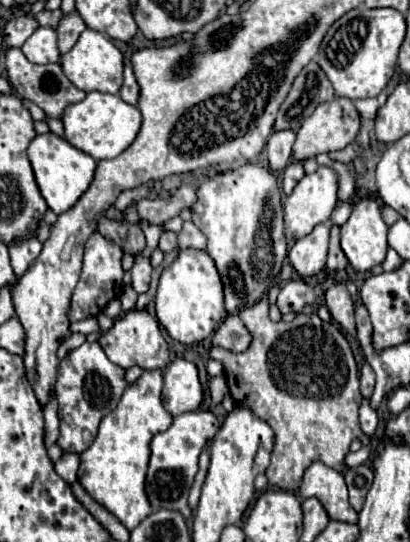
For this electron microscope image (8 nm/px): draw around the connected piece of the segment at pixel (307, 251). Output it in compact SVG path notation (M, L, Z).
M321 222L315 226L315 230L303 238L299 238L291 250L289 250L289 262L293 264L293 268L303 276L303 278L313 278L313 276L319 276L323 270L325 270L325 258L327 258L327 246L329 246L329 230L333 228L335 224L331 222Z

